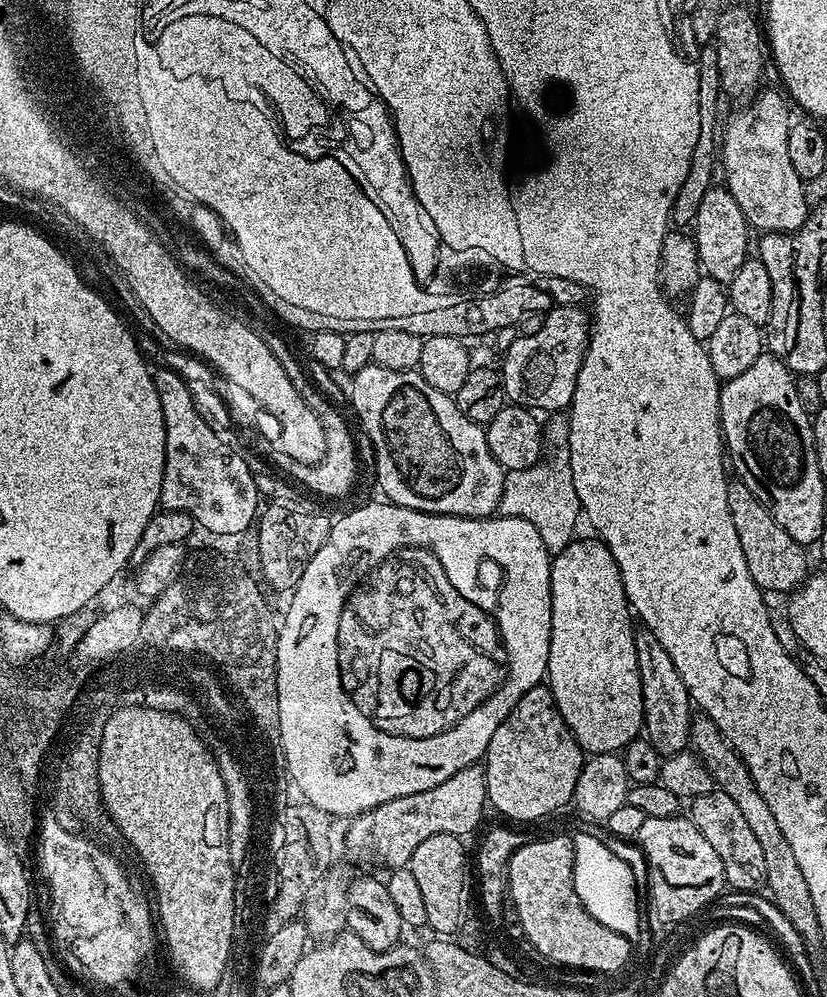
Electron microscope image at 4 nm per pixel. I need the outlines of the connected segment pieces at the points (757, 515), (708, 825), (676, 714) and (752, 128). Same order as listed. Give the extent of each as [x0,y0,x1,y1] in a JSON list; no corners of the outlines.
[[726,478,809,593],[690,790,766,893],[634,626,694,758],[718,91,810,234]]

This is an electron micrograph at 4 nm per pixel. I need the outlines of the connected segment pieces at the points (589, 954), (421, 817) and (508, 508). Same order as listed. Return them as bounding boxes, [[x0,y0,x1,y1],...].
[[508,835,633,968],[344,763,488,870],[499,413,581,555]]

